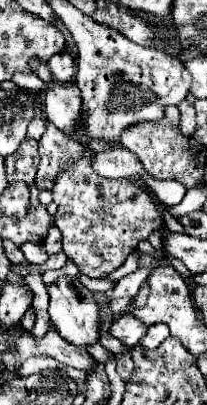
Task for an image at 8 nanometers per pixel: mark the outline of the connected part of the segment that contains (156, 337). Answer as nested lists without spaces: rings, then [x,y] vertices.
[[[162,323],[152,325],[152,327],[148,329],[148,333],[142,337],[140,345],[146,347],[146,349],[156,349],[156,347],[158,347],[158,345],[168,337],[168,335],[170,335],[170,333],[168,333],[166,325],[162,325]]]

